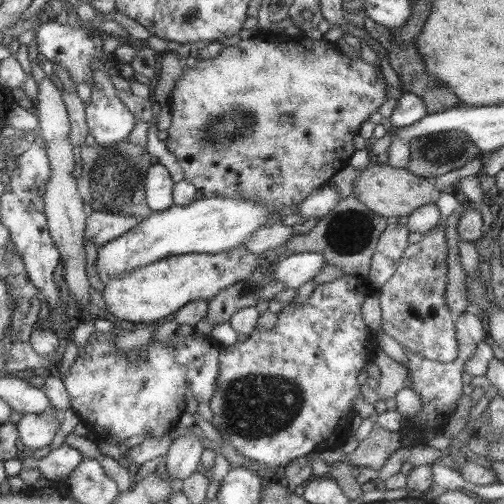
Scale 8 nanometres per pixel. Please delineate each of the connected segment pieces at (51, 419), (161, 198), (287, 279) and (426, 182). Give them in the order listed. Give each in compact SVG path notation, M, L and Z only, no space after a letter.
M49 409L39 414L24 414L16 423L18 442L24 449L32 452L51 445L60 424L56 417L56 409Z
M158 162L147 169L144 197L152 212L162 211L172 205L172 188L169 171Z
M300 252L291 254L283 260L277 260L272 268L274 280L278 280L285 289L295 290L301 284L312 280L313 275L325 263L320 254Z
M374 157L369 160L366 167L360 168L359 175L352 183L352 193L355 194L355 198L367 210L383 218L408 216L416 208L435 202L439 193L433 188L432 180L419 178L405 169L393 168L387 163L379 163Z

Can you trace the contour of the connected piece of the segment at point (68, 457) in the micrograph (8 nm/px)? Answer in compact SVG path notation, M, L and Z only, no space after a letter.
M63 442L59 448L51 450L44 457L23 459L22 467L37 468L40 472L41 483L63 482L83 458L78 451L77 448L71 448Z

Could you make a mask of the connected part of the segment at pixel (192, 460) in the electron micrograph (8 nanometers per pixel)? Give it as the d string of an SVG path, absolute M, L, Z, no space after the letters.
M190 433L173 439L169 450L164 454L168 478L182 481L195 473L203 449L201 438L192 436Z

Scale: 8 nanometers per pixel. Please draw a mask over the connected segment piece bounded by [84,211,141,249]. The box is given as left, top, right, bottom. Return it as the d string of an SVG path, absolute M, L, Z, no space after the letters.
M92 211L86 216L84 235L87 242L91 242L97 249L133 228L140 220L126 214Z

